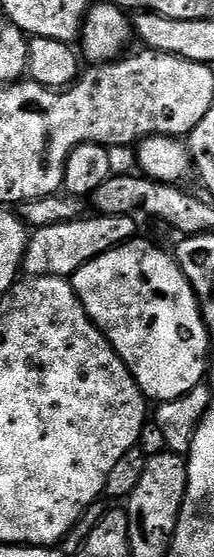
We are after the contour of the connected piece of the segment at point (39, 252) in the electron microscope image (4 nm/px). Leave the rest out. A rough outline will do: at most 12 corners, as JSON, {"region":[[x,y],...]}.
{"region":[[134,215],[34,229],[22,271],[75,271],[140,235]]}

